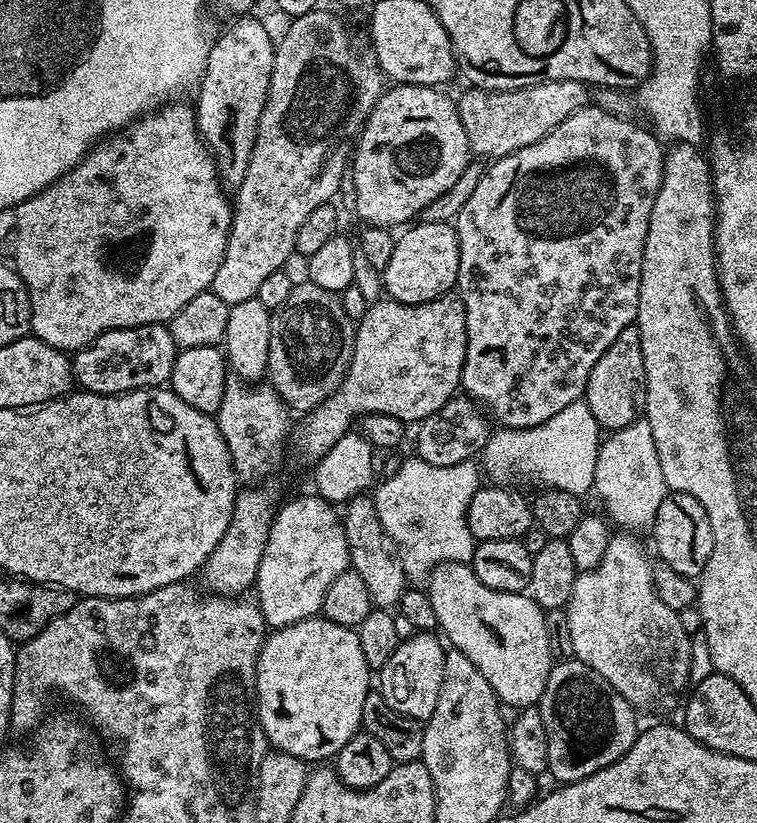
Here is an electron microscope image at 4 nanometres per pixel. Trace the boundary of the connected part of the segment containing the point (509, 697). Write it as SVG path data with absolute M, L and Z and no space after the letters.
M458 562L436 567L426 581L426 591L434 605L439 631L446 640L448 635L447 643L455 651L466 654L466 658L470 658L470 662L474 662L474 666L482 670L482 678L490 682L490 686L496 691L497 700L505 705L513 704L513 709L516 710L539 705L554 663L550 654L550 641L546 638L545 610L523 592L499 592L490 590L490 586L482 586L474 570L469 565Z

